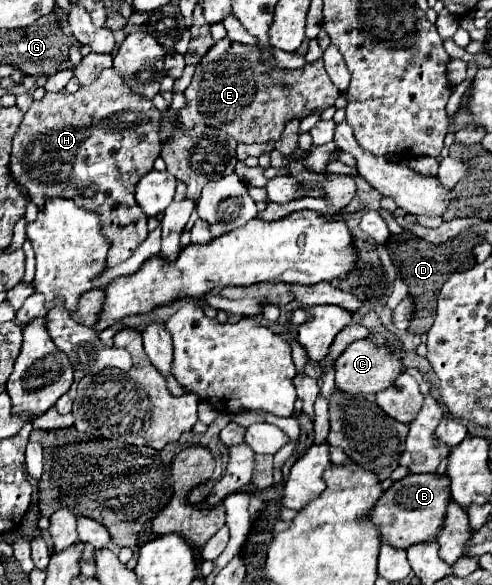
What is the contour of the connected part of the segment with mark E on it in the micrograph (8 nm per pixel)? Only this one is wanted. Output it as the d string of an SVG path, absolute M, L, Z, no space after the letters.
M228 37L220 39L198 63L196 73L192 77L190 87L184 91L186 105L178 111L178 123L186 129L192 129L196 125L208 125L224 129L234 141L238 143L266 143L266 141L278 141L282 135L284 125L290 119L304 119L312 111L324 111L326 107L334 105L340 91L332 85L322 59L314 63L306 63L306 67L296 71L268 71L268 67L260 61L256 45L242 45L234 43Z

